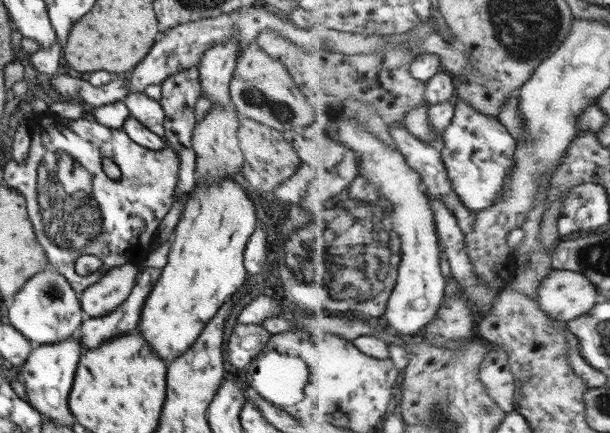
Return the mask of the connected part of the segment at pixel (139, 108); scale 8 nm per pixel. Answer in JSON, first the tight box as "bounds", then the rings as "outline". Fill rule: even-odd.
{"bounds":[122,92,163,138],"outline":[[[140,92],[126,95],[122,102],[133,119],[157,137],[163,138],[163,111],[157,101]]]}

